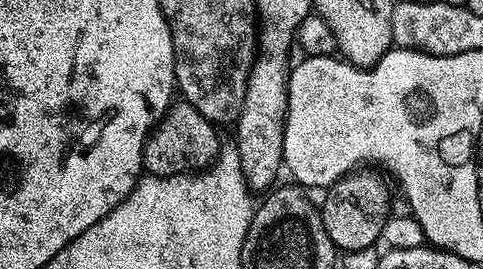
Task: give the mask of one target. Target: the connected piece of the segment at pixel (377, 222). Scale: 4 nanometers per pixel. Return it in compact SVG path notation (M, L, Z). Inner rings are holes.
M354 172L346 175L324 191L325 199L319 202L323 228L331 236L338 251L348 252L378 245L383 224L388 217L389 194L379 179L371 172ZM369 173L369 174L361 174Z

